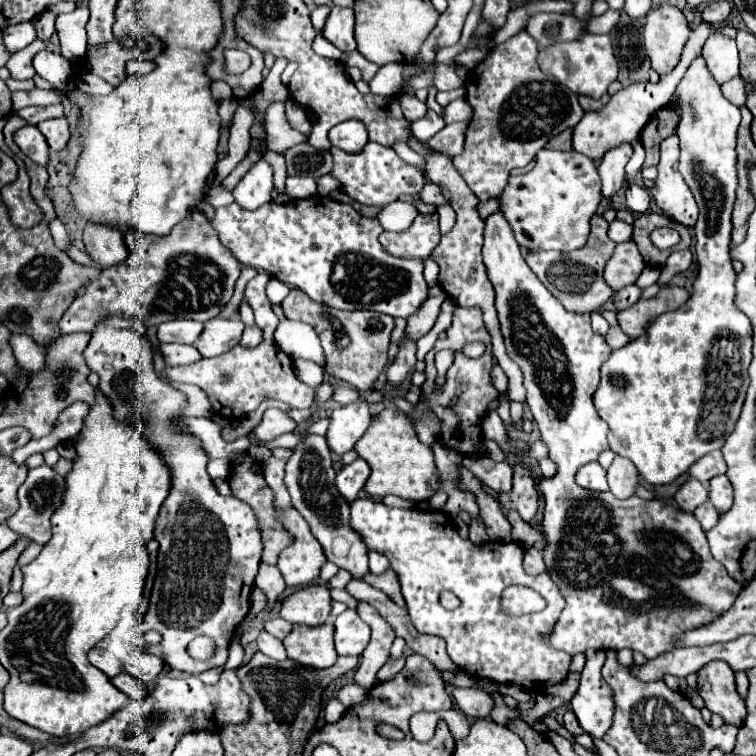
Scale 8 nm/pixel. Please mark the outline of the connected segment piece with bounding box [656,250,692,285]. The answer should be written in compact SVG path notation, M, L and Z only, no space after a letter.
M678 250L678 252L672 252L666 266L661 269L661 275L658 281L658 285L668 284L676 274L680 272L686 272L692 264L692 252L690 250Z

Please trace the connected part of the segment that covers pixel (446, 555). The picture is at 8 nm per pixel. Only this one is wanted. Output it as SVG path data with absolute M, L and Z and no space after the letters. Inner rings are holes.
M358 498L350 504L350 526L356 532L362 532L366 536L366 544L370 544L370 550L378 550L390 560L390 568L396 570L402 594L406 600L406 610L410 614L410 620L418 632L424 634L434 634L446 640L448 644L448 656L458 664L466 674L476 676L476 678L486 678L496 684L518 684L524 686L526 690L536 690L540 686L550 688L552 684L560 684L570 670L572 656L568 652L560 652L546 644L542 638L554 630L554 624L558 622L560 612L566 606L564 596L560 594L560 588L552 582L548 572L542 572L538 576L530 576L522 568L522 558L524 558L524 548L516 542L484 542L484 544L474 544L470 540L460 538L456 524L450 516L446 516L442 510L428 510L428 508L390 508L382 504L376 498ZM520 584L536 590L544 600L546 608L542 612L526 614L526 616L508 616L502 612L500 598L502 590ZM442 590L454 592L462 604L460 608L448 612L440 606L438 594Z

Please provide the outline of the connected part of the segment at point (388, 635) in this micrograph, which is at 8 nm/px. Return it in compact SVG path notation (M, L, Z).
M358 602L356 612L372 628L372 638L362 654L356 674L354 674L354 684L362 686L362 688L372 688L372 684L376 682L376 672L386 664L386 660L390 656L390 646L394 642L396 632L370 604Z

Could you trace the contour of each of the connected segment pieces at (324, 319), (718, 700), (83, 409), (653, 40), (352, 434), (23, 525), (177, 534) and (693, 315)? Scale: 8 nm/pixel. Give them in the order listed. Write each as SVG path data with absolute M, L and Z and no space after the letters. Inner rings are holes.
M292 290L290 298L284 300L284 312L286 316L290 316L290 320L306 322L316 330L324 348L326 374L330 374L336 380L348 382L358 392L368 392L376 384L386 364L390 364L388 344L390 344L390 334L394 330L392 316L370 312L370 310L354 310L354 312L336 310L326 304L310 300L300 290Z
M710 662L706 668L698 672L698 694L704 698L706 708L714 714L720 714L726 724L740 726L746 718L746 702L744 698L736 692L736 682L734 682L734 672L726 662Z
M74 402L72 406L68 406L58 416L58 420L54 424L54 430L46 438L30 440L26 446L22 446L14 452L14 462L24 464L24 460L34 452L46 452L50 448L56 448L62 442L74 440L82 430L82 422L86 418L86 412L88 412L88 404L84 404L84 402Z
M670 4L652 8L644 18L644 46L652 60L652 68L660 72L670 72L682 54L682 44L686 44L690 34L684 14Z
M358 396L358 400L336 408L330 416L330 428L326 434L330 450L336 454L344 454L362 438L366 428L372 422L368 402L364 396Z
M42 464L38 468L32 468L28 472L26 482L20 486L18 490L18 500L20 500L20 508L6 520L6 526L10 526L16 534L30 538L32 542L38 544L46 544L52 536L52 526L50 526L50 516L54 514L54 510L60 506L62 502L62 492L64 492L64 478L60 478L60 474L56 474L50 466Z
M124 316L102 318L84 350L86 364L100 374L100 390L112 402L114 416L132 424L140 412L146 418L146 438L162 452L174 476L174 488L164 502L168 518L164 534L158 536L158 574L150 608L138 626L138 632L160 632L164 642L160 646L146 644L144 650L160 656L174 670L200 674L226 664L230 640L250 610L248 598L260 566L262 536L258 518L246 502L216 492L206 472L208 458L198 440L174 430L172 420L182 414L186 396L158 378L152 356L144 324ZM202 634L216 640L216 654L206 662L194 660L186 652L188 642Z
M702 56L688 68L672 100L682 100L682 120L678 124L682 154L678 170L700 206L700 218L694 226L696 260L700 272L694 282L694 292L682 308L664 312L640 338L630 340L626 346L610 354L610 358L602 364L600 384L594 392L596 412L610 426L610 448L616 454L632 460L648 484L670 484L698 458L722 448L726 436L730 436L740 416L750 382L748 366L752 362L752 324L748 316L734 304L736 272L730 258L730 214L738 186L736 132L742 120L740 108L730 104L722 96L720 86L710 80L710 72L702 68Z

